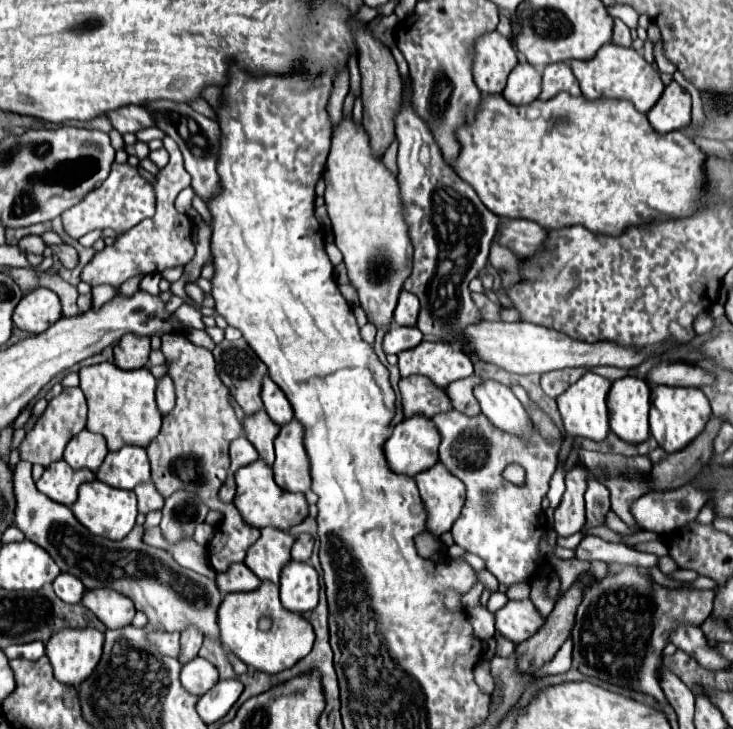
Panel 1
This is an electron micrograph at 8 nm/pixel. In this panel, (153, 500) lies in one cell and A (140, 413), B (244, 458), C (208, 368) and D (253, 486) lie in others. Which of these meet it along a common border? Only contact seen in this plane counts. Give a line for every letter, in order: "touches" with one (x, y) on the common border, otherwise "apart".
A: apart
B: apart
C: touches (156, 490)
D: apart

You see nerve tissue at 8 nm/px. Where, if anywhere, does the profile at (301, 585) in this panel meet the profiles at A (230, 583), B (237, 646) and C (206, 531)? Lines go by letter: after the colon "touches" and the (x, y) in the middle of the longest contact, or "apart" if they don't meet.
A: apart
B: touches (284, 606)
C: apart

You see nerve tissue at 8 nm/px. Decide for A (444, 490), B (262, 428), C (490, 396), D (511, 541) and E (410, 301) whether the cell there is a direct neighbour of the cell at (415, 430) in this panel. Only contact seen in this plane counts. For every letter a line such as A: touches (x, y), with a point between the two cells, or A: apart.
A: touches (427, 469)
B: apart
C: apart
D: touches (439, 436)
E: apart

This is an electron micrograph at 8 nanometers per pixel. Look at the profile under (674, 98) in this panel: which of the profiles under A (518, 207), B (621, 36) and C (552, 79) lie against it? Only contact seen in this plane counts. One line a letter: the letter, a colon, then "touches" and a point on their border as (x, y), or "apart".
A: touches (659, 131)
B: apart
C: apart

